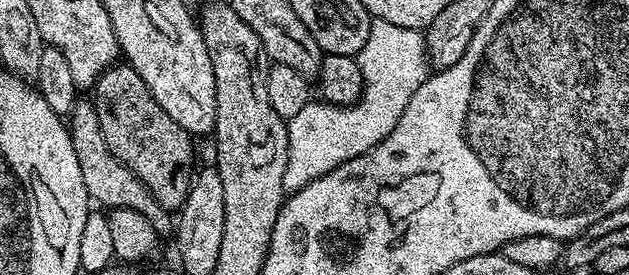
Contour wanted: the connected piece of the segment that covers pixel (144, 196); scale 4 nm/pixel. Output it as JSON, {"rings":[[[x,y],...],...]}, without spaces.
{"rings":[[[78,99],[72,112],[67,117],[69,133],[71,134],[71,146],[75,146],[75,159],[79,162],[79,170],[83,173],[83,186],[87,186],[87,194],[94,205],[105,210],[122,208],[123,210],[135,210],[143,214],[151,226],[157,231],[158,237],[172,233],[175,228],[174,217],[159,202],[155,202],[155,194],[131,174],[131,170],[111,150],[107,150],[107,138],[103,138],[103,130],[99,126],[99,114],[92,99]]]}

